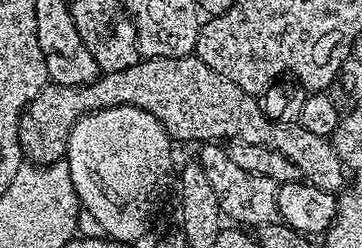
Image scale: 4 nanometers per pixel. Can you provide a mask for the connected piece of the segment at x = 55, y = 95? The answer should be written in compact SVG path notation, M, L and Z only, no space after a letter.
M195 54L182 57L158 57L157 59L141 57L134 65L130 65L130 69L105 71L99 79L95 79L86 87L71 87L49 82L48 86L42 88L30 100L28 106L20 112L20 150L23 158L36 165L61 162L68 154L68 142L76 122L83 115L90 115L93 111L111 107L137 107L150 113L150 117L157 119L166 129L168 136L176 141L179 139L204 139L200 141L228 139L229 144L245 143L274 149L282 153L284 157L290 157L301 176L318 189L339 193L346 186L344 162L340 160L338 153L325 136L310 133L310 129L296 123L279 123L266 117L261 100L257 96L246 93L246 89L238 89L238 85L234 85L234 81L226 81L222 73L214 73L214 69L210 69L210 65L206 65L201 59L197 59Z

